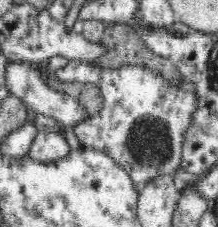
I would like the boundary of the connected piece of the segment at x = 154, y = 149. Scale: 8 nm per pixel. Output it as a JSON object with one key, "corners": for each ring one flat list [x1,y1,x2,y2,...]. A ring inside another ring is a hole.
{"corners":[[67,60,61,68,43,70,45,78,55,77,69,83,96,85,103,97,101,111,86,123,76,125,74,133,84,148,104,152,117,163,136,189,141,189,160,175,174,175,179,167,181,135,189,124,193,107,193,93,174,87,167,76,143,68,128,65,119,69,93,67,84,60]]}

